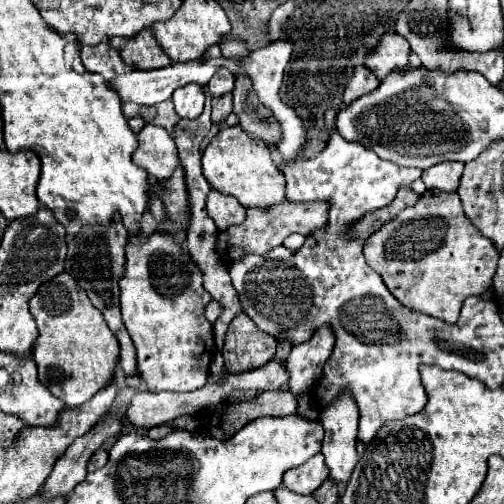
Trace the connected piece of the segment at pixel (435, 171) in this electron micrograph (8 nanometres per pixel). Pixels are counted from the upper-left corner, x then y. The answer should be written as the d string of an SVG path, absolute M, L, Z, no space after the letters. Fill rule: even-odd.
M447 161L432 165L428 171L422 173L422 181L428 189L440 189L440 191L456 191L460 185L460 177L464 171L464 163Z

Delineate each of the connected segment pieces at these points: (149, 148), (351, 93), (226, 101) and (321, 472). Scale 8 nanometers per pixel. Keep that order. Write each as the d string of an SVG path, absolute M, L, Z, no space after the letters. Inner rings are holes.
M146 123L138 133L138 149L132 161L154 179L168 179L178 165L178 149L164 127Z
M356 67L354 75L344 91L344 103L350 105L358 97L372 93L378 85L380 85L380 79L376 79L376 75L372 75L372 71L368 71L368 67Z
M222 95L220 99L212 99L212 123L224 125L230 113L232 113L232 95Z
M318 453L312 459L308 459L306 463L302 463L300 467L286 471L284 487L294 493L300 493L300 495L312 495L328 479L328 475L330 475L330 471L324 463L324 455Z

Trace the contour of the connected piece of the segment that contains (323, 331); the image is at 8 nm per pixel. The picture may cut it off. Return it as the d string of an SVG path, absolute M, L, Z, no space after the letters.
M330 325L320 327L306 343L292 347L286 359L292 393L302 395L318 383L318 379L322 377L324 363L328 361L332 349L334 349L334 333Z

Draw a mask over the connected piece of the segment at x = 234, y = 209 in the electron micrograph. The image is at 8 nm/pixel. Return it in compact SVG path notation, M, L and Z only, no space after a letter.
M214 189L210 191L210 195L206 199L206 209L220 231L226 231L232 225L240 225L246 219L244 205L240 205L234 197L214 191Z

